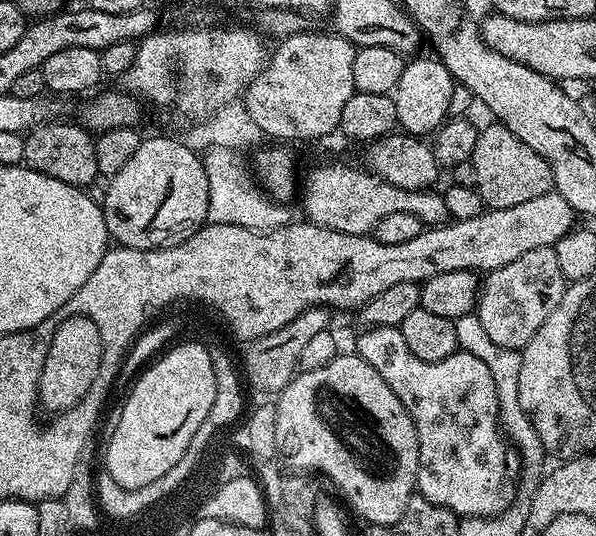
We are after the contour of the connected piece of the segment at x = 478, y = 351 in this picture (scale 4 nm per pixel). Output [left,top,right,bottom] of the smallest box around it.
[454,314,548,494]

